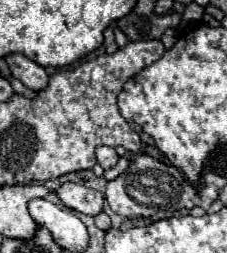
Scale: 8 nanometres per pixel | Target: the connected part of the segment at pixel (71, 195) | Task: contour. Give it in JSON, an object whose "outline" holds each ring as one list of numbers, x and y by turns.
{"outline":[[65,182,55,190,55,196,61,200,63,206,95,216,103,210,103,194,91,188,85,188,81,184,73,184,73,182]]}

